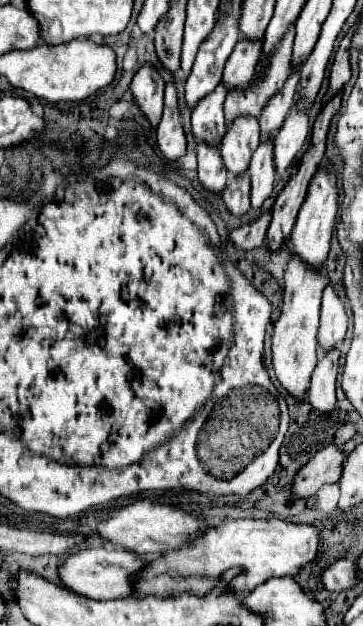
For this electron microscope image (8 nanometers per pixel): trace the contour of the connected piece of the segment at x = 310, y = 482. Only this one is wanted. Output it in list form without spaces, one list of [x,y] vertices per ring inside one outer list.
[[[338,445],[324,447],[298,471],[294,491],[300,497],[312,497],[322,485],[338,481],[342,475],[342,461],[346,461],[346,455]]]

